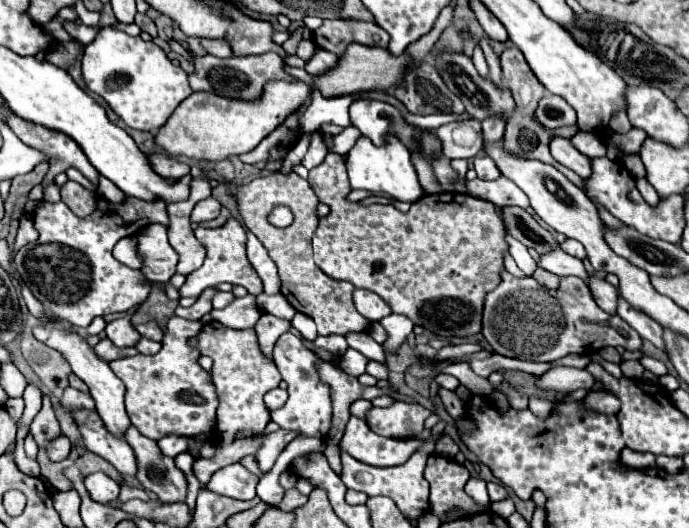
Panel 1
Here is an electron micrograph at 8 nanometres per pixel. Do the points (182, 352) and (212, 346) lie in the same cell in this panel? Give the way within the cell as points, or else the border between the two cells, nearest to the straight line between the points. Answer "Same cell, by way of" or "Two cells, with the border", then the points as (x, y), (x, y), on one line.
Two cells, with the border (200, 356), (200, 352), (197, 349), (194, 349), (194, 346), (191, 346), (189, 344), (189, 340), (193, 336), (198, 335), (203, 325)

